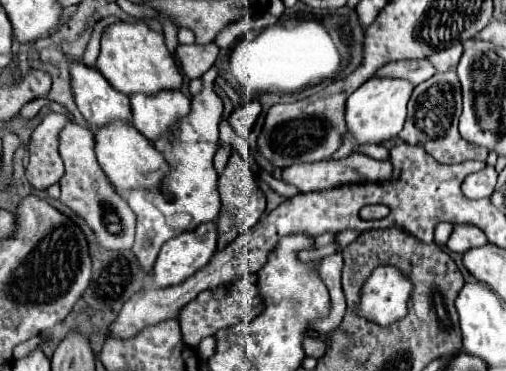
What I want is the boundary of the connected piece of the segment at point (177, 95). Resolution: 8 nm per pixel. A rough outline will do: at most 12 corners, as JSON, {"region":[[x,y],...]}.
{"region":[[181,90],[131,94],[131,122],[149,140],[167,136],[191,102]]}

